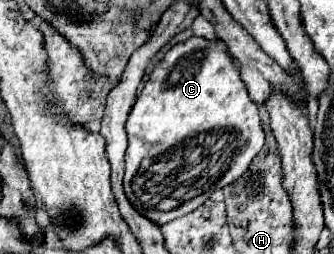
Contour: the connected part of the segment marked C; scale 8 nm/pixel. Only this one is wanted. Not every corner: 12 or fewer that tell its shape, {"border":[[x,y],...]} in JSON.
{"border":[[221,39],[155,65],[125,124],[123,187],[161,225],[261,151]]}

